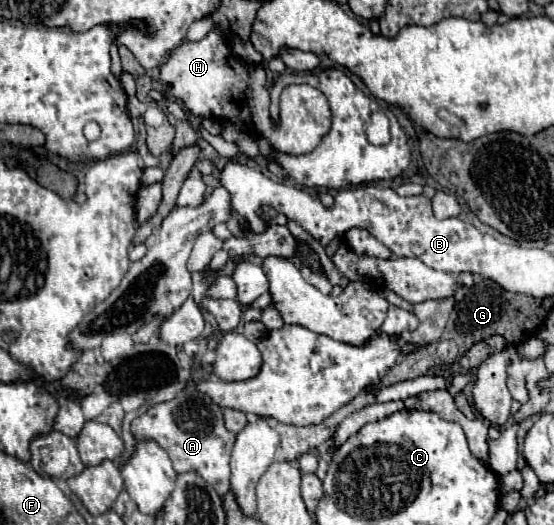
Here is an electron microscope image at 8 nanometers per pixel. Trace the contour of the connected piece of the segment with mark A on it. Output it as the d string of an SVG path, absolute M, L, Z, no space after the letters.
M184 390L170 402L154 404L132 422L132 434L136 440L156 440L168 452L176 472L198 472L214 486L214 490L218 490L220 496L230 490L230 452L236 434L224 428L222 408L206 394Z

